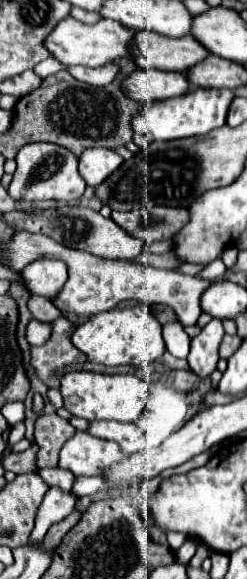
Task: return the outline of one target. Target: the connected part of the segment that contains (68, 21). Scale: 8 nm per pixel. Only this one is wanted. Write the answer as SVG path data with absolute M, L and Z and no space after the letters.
M74 17L62 19L56 29L46 37L44 47L50 51L54 59L58 59L62 65L86 65L86 67L102 67L118 57L128 55L128 43L134 37L134 31L126 29L118 21L112 19L100 19L92 25L76 21Z

